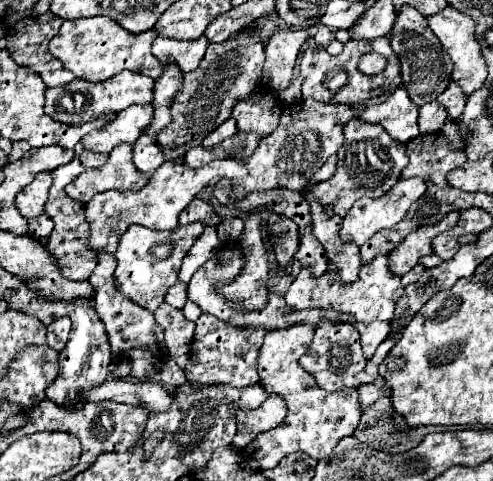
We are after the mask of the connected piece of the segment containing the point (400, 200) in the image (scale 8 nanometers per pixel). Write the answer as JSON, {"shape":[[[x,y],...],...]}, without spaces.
{"shape":[[[408,178],[408,180],[400,180],[388,194],[384,194],[384,198],[360,198],[352,208],[350,212],[346,214],[344,218],[344,224],[342,224],[342,230],[340,230],[340,238],[346,240],[346,242],[352,242],[356,246],[362,246],[368,238],[372,238],[378,230],[384,230],[384,228],[392,228],[396,226],[404,214],[408,212],[408,208],[426,192],[426,182],[420,180],[420,178]]]}

